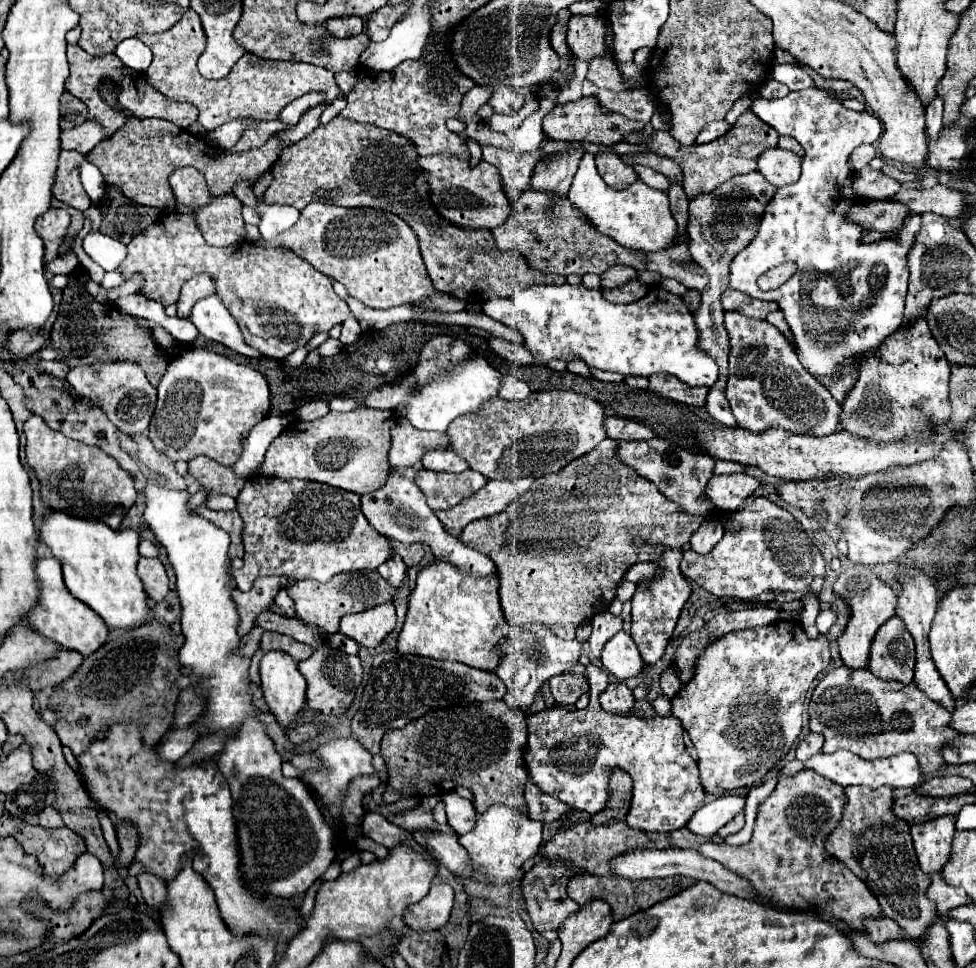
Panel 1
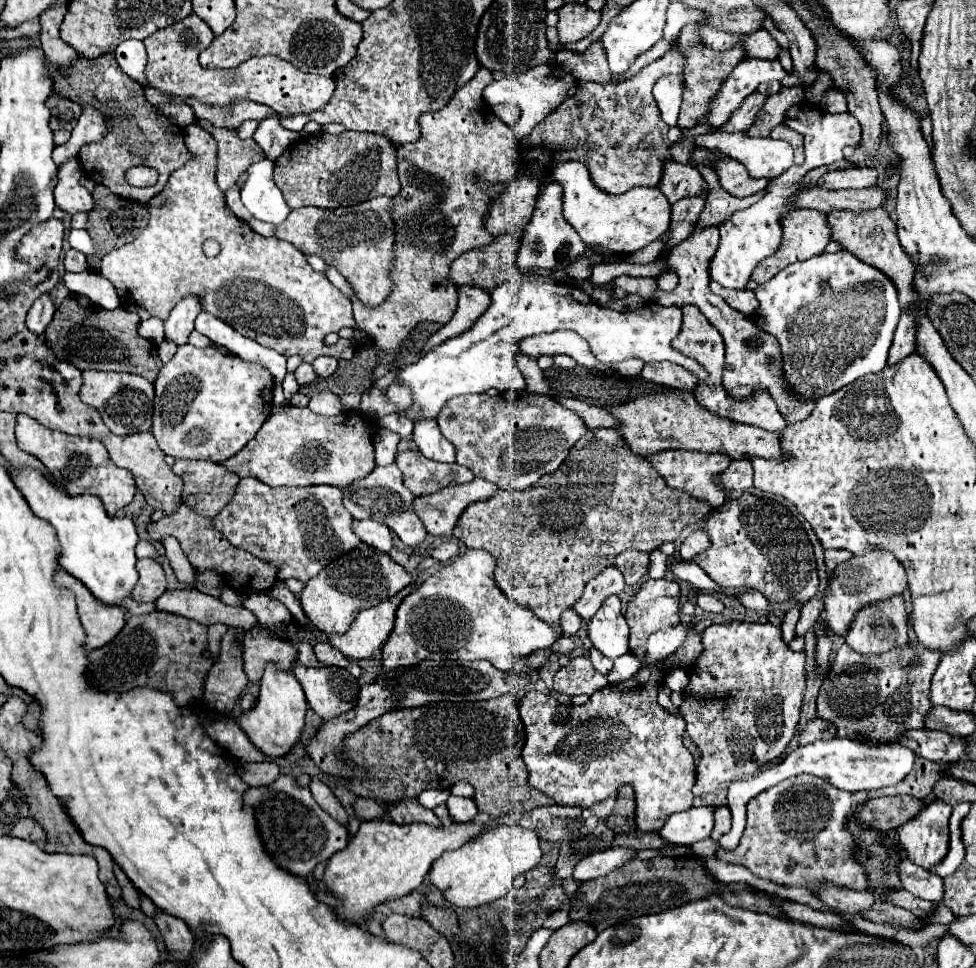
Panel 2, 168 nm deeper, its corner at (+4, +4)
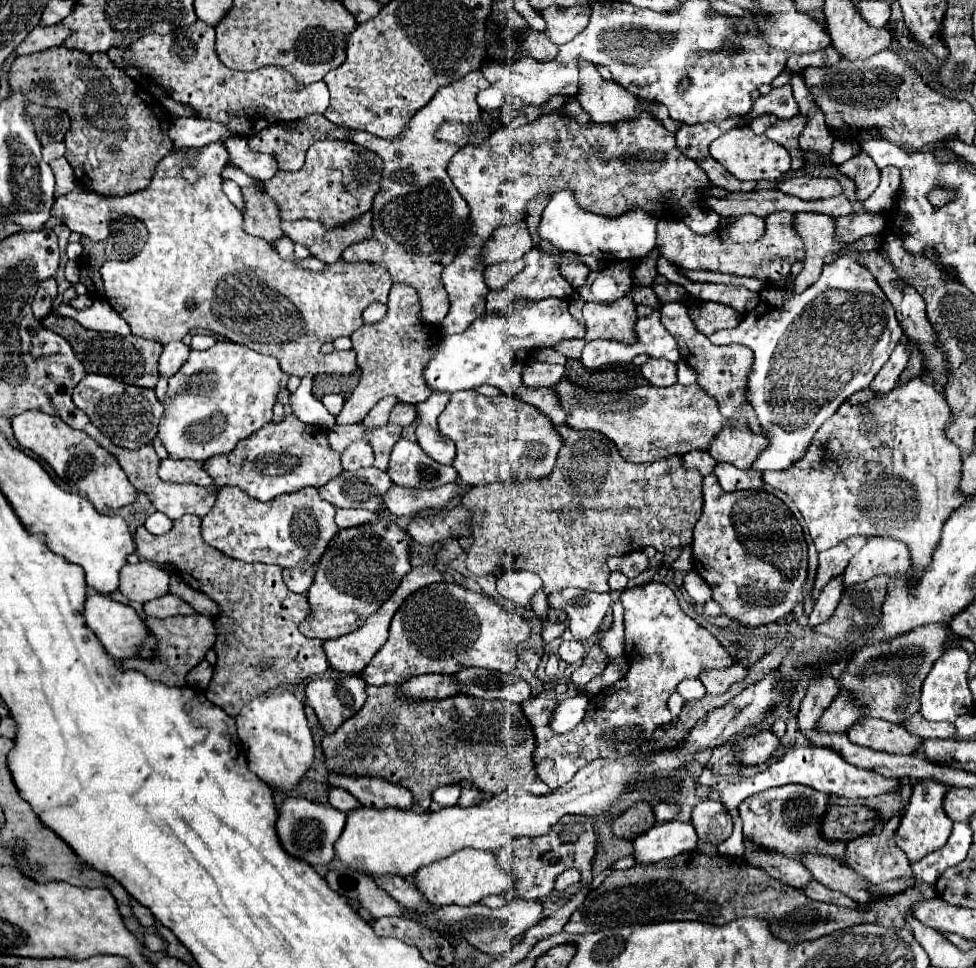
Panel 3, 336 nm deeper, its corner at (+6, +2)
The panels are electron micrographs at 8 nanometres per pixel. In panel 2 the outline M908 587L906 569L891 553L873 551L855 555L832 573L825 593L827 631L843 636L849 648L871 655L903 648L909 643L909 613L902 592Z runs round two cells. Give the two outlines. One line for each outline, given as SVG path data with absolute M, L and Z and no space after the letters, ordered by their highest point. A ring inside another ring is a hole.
M873 551L864 555L855 555L843 562L832 573L825 593L824 619L827 631L844 636L850 628L852 619L860 608L870 603L887 600L896 594L903 594L908 587L906 569L891 553Z
M896 594L887 600L870 603L860 608L843 636L849 648L859 654L871 655L906 646L909 643L909 613L906 612L902 597L902 594Z

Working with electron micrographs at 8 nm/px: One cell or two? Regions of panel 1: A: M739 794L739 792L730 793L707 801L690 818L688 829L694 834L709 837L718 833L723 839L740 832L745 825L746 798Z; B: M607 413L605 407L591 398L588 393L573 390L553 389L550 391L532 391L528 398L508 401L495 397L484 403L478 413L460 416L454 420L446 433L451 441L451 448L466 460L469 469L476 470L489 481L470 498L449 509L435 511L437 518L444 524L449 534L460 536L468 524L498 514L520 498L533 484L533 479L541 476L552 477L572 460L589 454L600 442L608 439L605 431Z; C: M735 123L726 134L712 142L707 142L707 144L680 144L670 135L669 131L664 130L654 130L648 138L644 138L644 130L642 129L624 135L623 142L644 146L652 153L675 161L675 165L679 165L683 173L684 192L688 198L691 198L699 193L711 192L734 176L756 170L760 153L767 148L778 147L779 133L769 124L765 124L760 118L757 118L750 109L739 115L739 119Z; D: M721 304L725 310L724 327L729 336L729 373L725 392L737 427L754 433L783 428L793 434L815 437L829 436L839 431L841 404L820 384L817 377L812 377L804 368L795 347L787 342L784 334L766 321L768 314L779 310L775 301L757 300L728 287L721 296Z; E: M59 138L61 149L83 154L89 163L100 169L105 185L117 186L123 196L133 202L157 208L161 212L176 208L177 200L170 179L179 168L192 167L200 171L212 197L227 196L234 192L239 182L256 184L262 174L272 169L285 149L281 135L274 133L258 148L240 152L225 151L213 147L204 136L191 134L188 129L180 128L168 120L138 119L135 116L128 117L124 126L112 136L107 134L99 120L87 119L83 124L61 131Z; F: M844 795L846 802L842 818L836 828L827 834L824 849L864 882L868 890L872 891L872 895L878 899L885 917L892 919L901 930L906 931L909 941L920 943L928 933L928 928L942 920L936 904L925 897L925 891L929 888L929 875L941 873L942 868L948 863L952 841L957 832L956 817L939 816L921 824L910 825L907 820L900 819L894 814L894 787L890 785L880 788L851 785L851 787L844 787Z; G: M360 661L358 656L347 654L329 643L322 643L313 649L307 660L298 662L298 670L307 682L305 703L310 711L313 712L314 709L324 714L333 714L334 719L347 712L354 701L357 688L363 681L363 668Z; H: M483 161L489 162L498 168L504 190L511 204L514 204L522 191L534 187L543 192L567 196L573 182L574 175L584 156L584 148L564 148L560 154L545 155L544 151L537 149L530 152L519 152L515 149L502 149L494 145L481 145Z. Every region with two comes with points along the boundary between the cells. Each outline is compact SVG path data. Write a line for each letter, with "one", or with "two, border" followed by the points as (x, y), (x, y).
A: two, border (743, 813), (741, 812), (730, 819), (718, 832)
B: two, border (532, 479), (526, 476), (489, 480)
C: one
D: two, border (725, 311), (736, 311), (746, 316), (765, 319)
E: two, border (110, 137), (98, 143), (85, 156)
F: two, border (911, 825), (909, 833), (917, 863), (928, 875)
G: one
H: two, border (544, 154), (530, 176), (531, 186)

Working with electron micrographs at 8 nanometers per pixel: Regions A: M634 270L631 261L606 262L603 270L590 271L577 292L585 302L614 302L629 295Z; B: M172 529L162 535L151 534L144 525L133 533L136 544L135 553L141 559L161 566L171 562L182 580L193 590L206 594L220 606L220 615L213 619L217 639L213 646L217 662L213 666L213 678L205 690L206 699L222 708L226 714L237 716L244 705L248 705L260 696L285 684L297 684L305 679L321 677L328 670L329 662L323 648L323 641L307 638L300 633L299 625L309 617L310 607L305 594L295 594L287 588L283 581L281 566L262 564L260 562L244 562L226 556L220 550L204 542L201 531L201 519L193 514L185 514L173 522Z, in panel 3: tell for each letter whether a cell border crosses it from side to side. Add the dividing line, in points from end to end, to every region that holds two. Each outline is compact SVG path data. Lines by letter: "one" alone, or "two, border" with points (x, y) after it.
A: one
B: one

